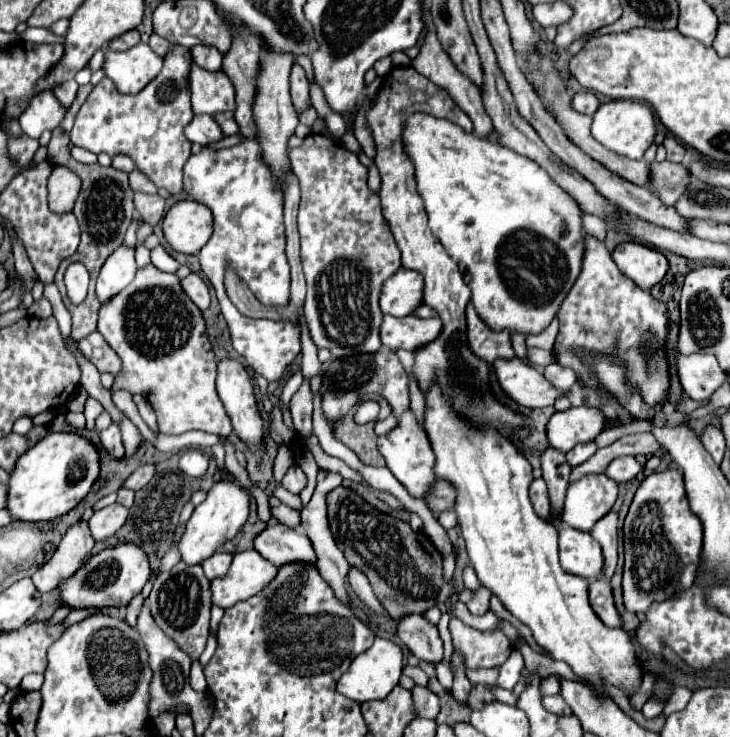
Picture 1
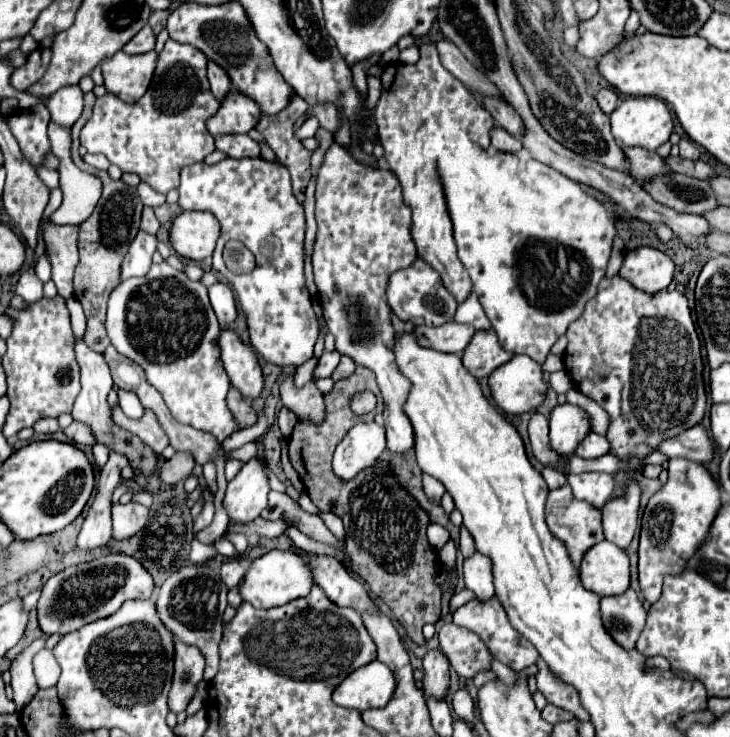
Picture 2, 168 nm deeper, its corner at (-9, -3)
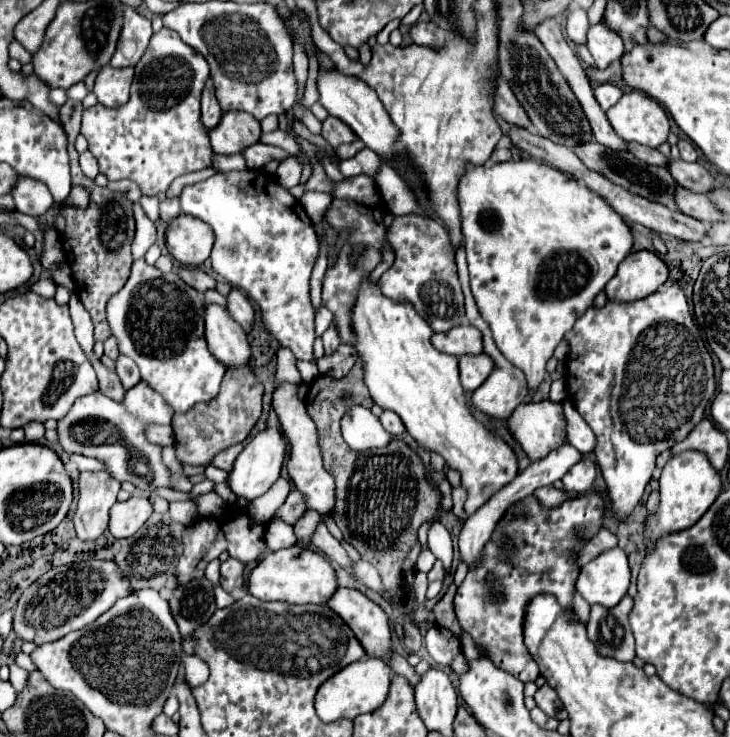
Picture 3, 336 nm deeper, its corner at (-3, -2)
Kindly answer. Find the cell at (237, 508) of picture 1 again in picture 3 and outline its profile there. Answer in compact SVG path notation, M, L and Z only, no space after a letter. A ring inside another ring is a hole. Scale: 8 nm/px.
M267 427L263 433L257 433L245 445L245 449L239 453L239 457L233 465L233 471L229 473L229 489L245 501L253 501L253 499L261 497L279 479L285 449L287 449L287 443L285 443L285 439L281 437L281 433L277 429Z

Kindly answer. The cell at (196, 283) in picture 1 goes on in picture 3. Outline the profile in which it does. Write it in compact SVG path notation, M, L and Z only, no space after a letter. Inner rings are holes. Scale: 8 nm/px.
M231 289L231 291L229 291L225 309L229 311L229 315L231 315L245 331L251 329L251 323L253 323L253 307L251 307L249 299L247 299L239 289Z

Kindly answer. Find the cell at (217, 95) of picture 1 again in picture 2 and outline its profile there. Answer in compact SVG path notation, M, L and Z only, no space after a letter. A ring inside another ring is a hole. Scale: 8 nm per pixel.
M229 92L225 100L221 102L217 114L209 118L207 130L211 136L223 136L223 134L247 134L259 124L261 110L249 96L241 96L241 92Z

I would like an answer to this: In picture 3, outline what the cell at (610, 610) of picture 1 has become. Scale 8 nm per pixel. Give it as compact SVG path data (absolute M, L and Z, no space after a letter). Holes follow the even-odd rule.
M625 595L613 609L599 605L591 607L587 633L589 639L601 651L601 655L613 657L617 661L633 661L635 641L629 627L631 607L633 607L631 595Z

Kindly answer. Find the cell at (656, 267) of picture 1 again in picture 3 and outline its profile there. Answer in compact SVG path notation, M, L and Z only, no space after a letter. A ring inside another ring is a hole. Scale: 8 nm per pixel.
M633 251L605 285L605 293L613 301L637 301L655 293L665 281L667 265L657 253Z

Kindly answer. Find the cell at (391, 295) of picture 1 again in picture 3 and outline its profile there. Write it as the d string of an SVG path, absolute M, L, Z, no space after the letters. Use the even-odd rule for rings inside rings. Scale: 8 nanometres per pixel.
M409 213L393 219L387 239L395 249L395 261L379 279L381 293L393 301L411 303L415 311L429 321L435 333L461 325L465 321L463 293L459 279L455 277L455 251L451 251L443 225L437 219Z

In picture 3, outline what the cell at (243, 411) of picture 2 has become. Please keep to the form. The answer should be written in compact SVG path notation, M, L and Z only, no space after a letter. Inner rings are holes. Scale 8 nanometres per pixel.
M251 367L227 369L221 381L221 391L215 399L199 403L189 413L177 413L173 417L175 447L183 447L177 449L177 459L187 465L209 465L217 451L243 443L261 417L261 397L263 385L257 381Z

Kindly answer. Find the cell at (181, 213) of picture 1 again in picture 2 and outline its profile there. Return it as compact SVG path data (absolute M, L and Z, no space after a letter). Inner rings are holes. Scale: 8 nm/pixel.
M181 212L171 226L171 246L187 260L211 258L219 238L217 218L209 212Z

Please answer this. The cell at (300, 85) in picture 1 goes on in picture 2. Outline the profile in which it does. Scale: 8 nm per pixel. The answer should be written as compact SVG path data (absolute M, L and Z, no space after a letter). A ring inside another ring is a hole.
M323 104L323 106L315 106L311 108L309 116L317 116L321 128L329 130L331 134L335 134L339 130L339 116L337 116L337 108L331 106L331 104Z

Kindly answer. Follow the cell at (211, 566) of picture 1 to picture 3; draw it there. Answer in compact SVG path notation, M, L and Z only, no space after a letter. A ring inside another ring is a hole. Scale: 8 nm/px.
M231 557L225 563L221 563L221 587L227 593L231 593L233 587L243 585L243 569L245 569L245 563Z

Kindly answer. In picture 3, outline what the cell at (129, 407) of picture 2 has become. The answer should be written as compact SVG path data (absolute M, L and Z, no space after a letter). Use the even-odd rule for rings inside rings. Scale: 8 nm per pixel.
M119 355L119 359L117 359L117 375L119 375L125 389L131 389L131 387L135 387L135 383L141 381L135 361L125 355Z

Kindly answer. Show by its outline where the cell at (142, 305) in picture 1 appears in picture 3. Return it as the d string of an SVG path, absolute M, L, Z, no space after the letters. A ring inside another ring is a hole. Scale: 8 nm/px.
M143 259L135 261L123 289L115 293L107 303L107 323L109 323L111 335L117 339L119 353L131 357L137 363L141 371L141 379L147 385L151 385L159 395L163 395L165 403L171 405L175 413L189 411L195 403L205 403L219 393L219 383L225 375L225 369L209 353L207 343L203 339L205 303L199 297L197 289L189 287L175 271L163 273L157 267L147 265Z

